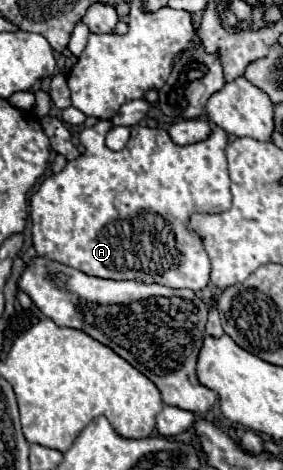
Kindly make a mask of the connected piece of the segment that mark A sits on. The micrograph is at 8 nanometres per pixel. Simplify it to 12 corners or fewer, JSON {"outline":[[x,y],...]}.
{"outline":[[105,128],[31,198],[37,254],[203,292],[229,138]]}

